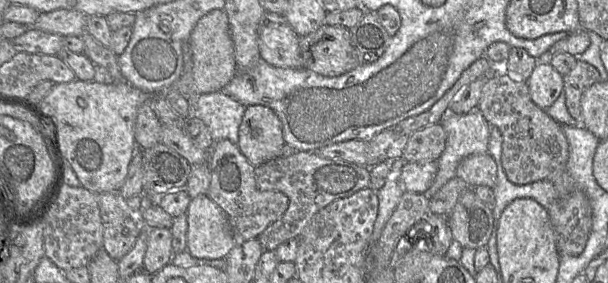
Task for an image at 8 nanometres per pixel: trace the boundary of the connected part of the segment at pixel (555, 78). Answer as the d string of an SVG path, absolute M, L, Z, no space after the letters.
M546 58L536 59L536 66L526 81L532 101L543 110L549 108L563 90L563 79Z

